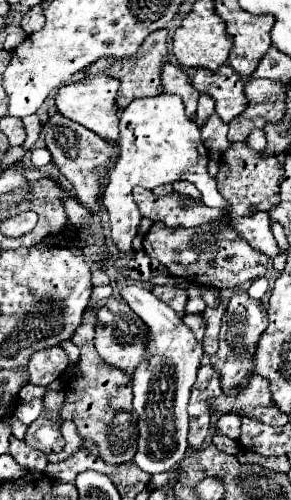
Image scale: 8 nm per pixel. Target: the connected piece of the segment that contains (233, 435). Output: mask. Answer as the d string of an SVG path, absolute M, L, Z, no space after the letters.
M224 413L214 425L214 433L224 434L230 439L238 441L238 437L240 437L240 415Z

